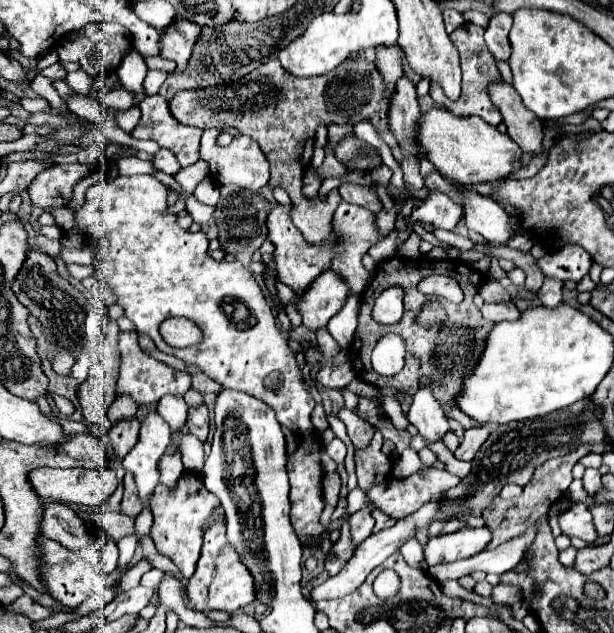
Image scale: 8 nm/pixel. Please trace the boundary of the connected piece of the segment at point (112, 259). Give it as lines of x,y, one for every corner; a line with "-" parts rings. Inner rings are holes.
134,175
134,177
116,177
112,181
98,181
86,189
86,203
76,211
74,223
78,233
84,237
86,245
96,247
96,257
92,261
94,275
106,283
116,295
116,303
124,307
124,315
134,323
136,331
148,335
156,347
168,355
182,359
184,363
198,365
210,379
220,383
224,389
244,391
268,407
274,409
280,425
290,427
300,437
298,451
288,459
288,475
290,475
290,503
292,503
292,525
302,543
312,541
318,543
324,527
318,523
318,517
324,509
322,501
322,475
320,467
320,441
314,437
314,427
310,423
310,413
314,409
314,401
308,395
302,373
296,363
294,351
288,347
286,335
276,327
276,317
268,305
268,297
262,287
256,283
252,273
240,261
214,261
208,255
208,239
202,231
190,233
182,229
176,219
178,215
168,213
168,187
152,175
-
178,315
196,321
196,325
204,333
204,341
192,349
172,349
166,345
158,333
158,327
164,319

